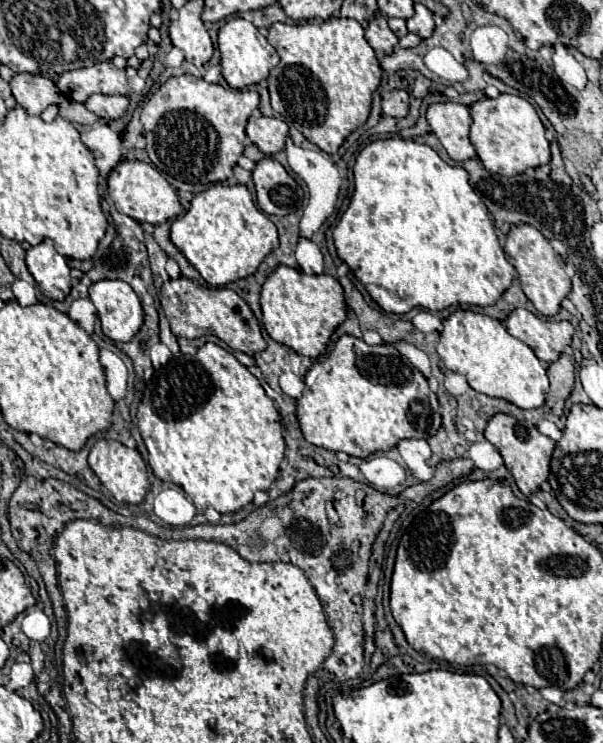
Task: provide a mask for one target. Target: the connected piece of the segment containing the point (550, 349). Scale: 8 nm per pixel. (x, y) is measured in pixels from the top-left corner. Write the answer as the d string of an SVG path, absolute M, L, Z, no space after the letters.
M514 309L506 319L506 329L512 337L524 341L536 357L546 363L556 361L574 335L570 321L548 321L526 309Z

